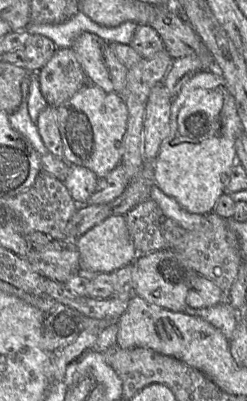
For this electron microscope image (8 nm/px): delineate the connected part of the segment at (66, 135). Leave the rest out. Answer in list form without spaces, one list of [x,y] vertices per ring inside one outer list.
[[[89,83],[55,109],[63,159],[68,164],[88,168],[98,178],[105,177],[120,164],[128,121],[128,109],[121,94],[107,93]]]

